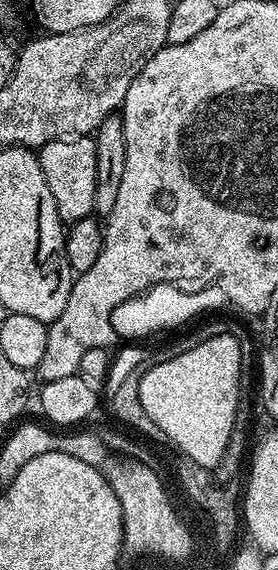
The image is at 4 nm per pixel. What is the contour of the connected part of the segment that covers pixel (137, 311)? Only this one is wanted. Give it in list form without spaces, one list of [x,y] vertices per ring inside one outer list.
[[[161,281],[125,300],[112,311],[112,329],[120,339],[131,338],[133,340],[130,341],[135,342],[138,341],[135,340],[137,338],[145,338],[161,330],[179,326],[206,309],[213,310],[225,306],[228,301],[225,291],[217,284],[199,286],[196,287],[197,290],[191,291],[181,288],[184,287],[172,281]]]

